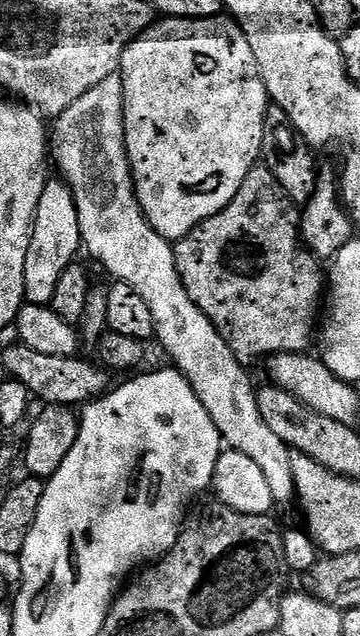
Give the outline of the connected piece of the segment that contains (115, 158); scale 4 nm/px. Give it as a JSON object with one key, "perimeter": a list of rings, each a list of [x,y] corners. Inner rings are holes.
{"perimeter":[[[118,74],[108,76],[108,80],[100,80],[96,88],[84,92],[72,108],[68,108],[59,118],[53,119],[52,129],[48,134],[48,154],[58,165],[61,181],[69,186],[76,200],[76,212],[80,216],[80,236],[85,253],[90,253],[108,273],[114,282],[128,284],[148,303],[154,321],[154,333],[157,341],[162,341],[166,354],[171,358],[173,369],[180,371],[188,380],[192,392],[196,392],[196,400],[204,404],[204,412],[212,416],[212,424],[216,424],[216,432],[220,432],[223,443],[236,452],[244,452],[264,472],[272,490],[275,503],[294,502],[294,472],[292,470],[292,451],[290,447],[264,424],[264,416],[260,416],[256,386],[250,383],[246,375],[247,367],[238,361],[238,357],[228,348],[224,336],[216,332],[212,320],[192,304],[184,284],[180,280],[180,272],[176,268],[174,246],[162,238],[148,224],[144,212],[138,203],[134,191],[134,177],[130,171],[130,161],[126,151],[124,136],[124,84]]]}

